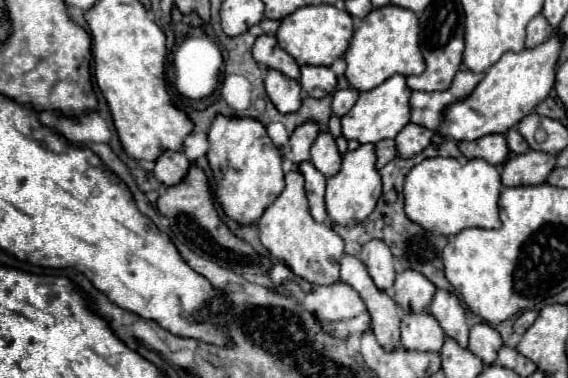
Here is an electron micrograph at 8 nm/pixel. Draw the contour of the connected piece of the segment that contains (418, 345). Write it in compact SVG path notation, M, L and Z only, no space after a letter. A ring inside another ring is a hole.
M409 313L401 319L401 347L407 351L441 351L445 333L429 313Z

